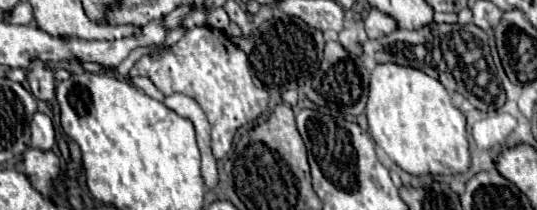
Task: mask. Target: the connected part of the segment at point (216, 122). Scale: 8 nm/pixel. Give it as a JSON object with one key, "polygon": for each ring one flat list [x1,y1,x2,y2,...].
{"polygon":[[199,26,199,28,189,30,159,60,151,60,149,56,141,58,133,66,131,76,149,78,165,96,181,92,185,96,195,98,199,102,199,106,203,108,203,112,207,114,207,118,209,118,209,124,211,124,211,148,213,148,215,158,223,158,231,150,231,142,233,142,233,136,235,136,237,128,247,124,247,122,251,122,251,120,255,120,267,108,267,102,269,102,269,94,265,90,255,88,255,84,253,84,252,68,247,54,239,50,235,44,231,44,231,40,227,36,223,36,223,32,217,32,217,30,209,28,209,26]]}

